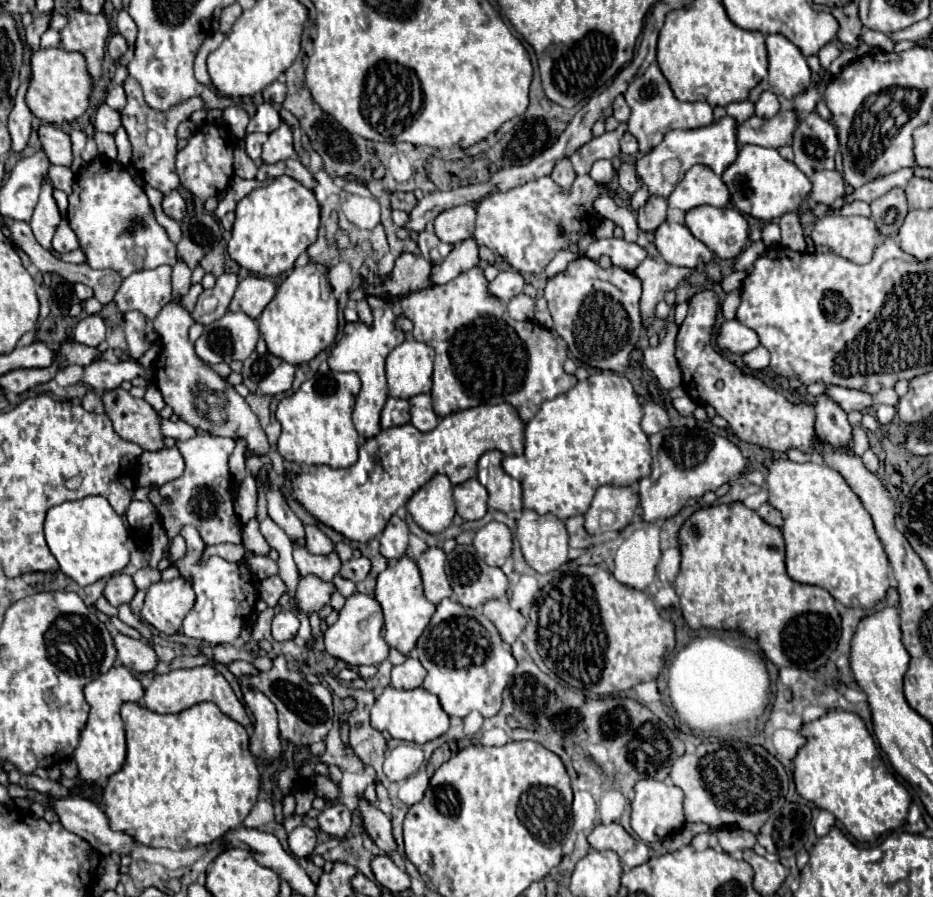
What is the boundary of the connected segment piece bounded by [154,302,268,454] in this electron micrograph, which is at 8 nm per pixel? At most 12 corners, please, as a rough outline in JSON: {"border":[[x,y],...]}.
{"border":[[162,308],[156,386],[202,432],[266,454],[258,416],[194,352],[190,312]]}

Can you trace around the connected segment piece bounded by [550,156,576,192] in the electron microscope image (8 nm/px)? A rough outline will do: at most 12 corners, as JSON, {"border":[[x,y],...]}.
{"border":[[570,158],[558,160],[550,176],[568,192],[576,178]]}

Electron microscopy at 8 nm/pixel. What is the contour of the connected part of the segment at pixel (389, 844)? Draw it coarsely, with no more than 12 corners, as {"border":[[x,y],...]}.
{"border":[[360,800],[364,830],[384,854],[396,850],[390,818]]}

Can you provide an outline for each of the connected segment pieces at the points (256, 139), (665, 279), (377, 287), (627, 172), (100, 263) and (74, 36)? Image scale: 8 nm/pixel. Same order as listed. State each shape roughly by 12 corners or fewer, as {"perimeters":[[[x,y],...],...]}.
{"perimeters":[[[260,132],[246,136],[246,152],[252,160],[262,154],[268,134]],[[646,258],[634,270],[644,282],[642,320],[668,290],[694,274],[692,268]],[[404,252],[388,276],[370,270],[366,296],[398,300],[432,286],[432,264]],[[622,162],[618,176],[628,194],[638,188],[634,166]],[[98,156],[68,222],[88,264],[126,278],[178,262],[144,190]],[[70,8],[60,30],[62,48],[84,54],[100,80],[106,38],[104,14]]]}

